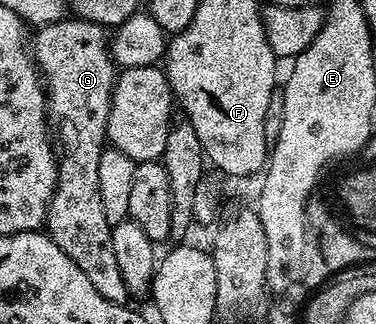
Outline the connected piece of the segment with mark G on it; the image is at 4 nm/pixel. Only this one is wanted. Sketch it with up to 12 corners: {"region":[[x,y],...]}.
{"region":[[103,24],[31,41],[58,144],[46,234],[128,304],[98,190],[118,68]]}

